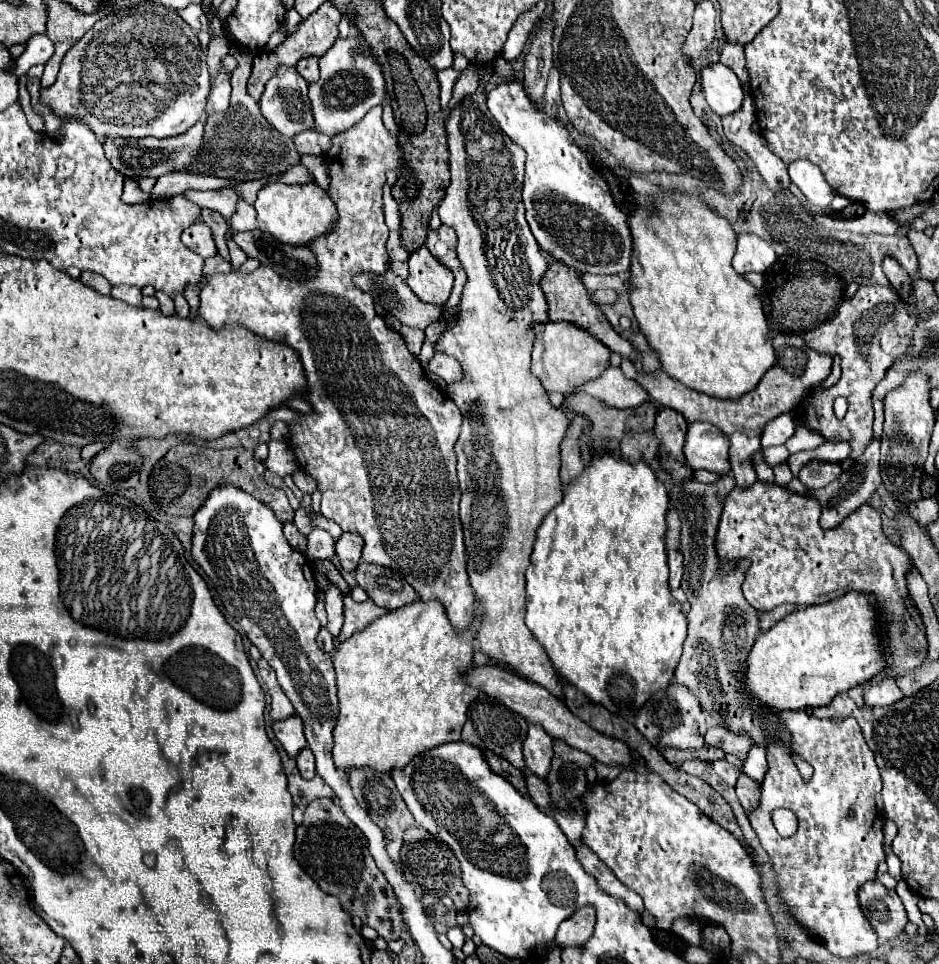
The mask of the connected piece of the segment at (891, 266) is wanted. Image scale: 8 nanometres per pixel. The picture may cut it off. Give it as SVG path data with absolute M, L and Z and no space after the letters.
M885 259L883 261L883 271L889 279L889 285L897 291L897 295L907 301L909 299L909 293L911 293L911 277L909 273L895 261L895 259Z

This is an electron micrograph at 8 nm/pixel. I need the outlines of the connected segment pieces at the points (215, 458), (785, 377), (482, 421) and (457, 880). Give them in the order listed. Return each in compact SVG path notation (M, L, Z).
M179 443L173 447L161 461L155 465L149 485L153 499L161 505L161 509L167 515L177 515L177 517L193 517L195 511L205 503L209 491L219 485L235 485L239 489L245 489L265 505L269 505L275 515L279 517L281 523L293 521L293 509L289 501L285 499L285 491L269 487L263 479L265 473L265 463L259 461L253 451L243 449L243 447L231 447L231 449L209 449L209 447L197 447L193 443Z
M777 333L773 339L773 349L777 355L775 365L761 377L761 383L741 395L735 401L725 401L725 399L713 399L707 397L703 393L697 393L693 389L687 389L685 385L681 385L679 381L667 377L663 371L649 375L649 373L639 373L637 381L639 385L649 393L649 397L653 401L657 401L661 407L671 407L675 411L679 411L689 423L693 421L709 421L715 427L719 427L731 441L731 471L735 477L735 483L739 487L751 487L757 481L755 469L751 465L751 453L761 449L761 433L763 427L775 419L781 413L787 413L795 407L795 403L799 403L807 391L815 385L819 385L821 381L827 379L827 375L831 373L831 357L823 357L821 353L815 353L813 349L807 347L807 343L803 343L801 335L787 335L787 333Z
M481 83L475 93L465 95L465 99L451 109L445 129L449 141L451 185L437 213L443 225L453 227L457 233L457 259L467 273L467 283L461 293L457 323L439 337L437 349L451 353L451 357L463 367L461 381L449 383L447 393L465 417L455 453L459 461L457 475L461 489L461 523L467 545L467 571L477 601L485 609L483 625L477 633L477 645L483 653L491 655L499 667L511 667L517 675L525 675L563 699L561 683L549 655L525 625L525 569L529 565L537 527L561 501L559 445L569 425L567 415L549 403L547 391L529 371L531 333L527 333L527 329L531 329L535 321L549 319L545 293L539 285L549 263L529 231L521 203L525 153L491 117L485 105L485 83Z
M407 827L403 833L403 849L401 849L401 861L403 861L403 875L411 885L417 885L425 895L433 895L433 897L451 897L457 911L467 907L467 889L461 881L461 869L459 869L459 861L453 855L451 847L445 845L441 839L433 837L431 833L427 833L427 829L423 827Z

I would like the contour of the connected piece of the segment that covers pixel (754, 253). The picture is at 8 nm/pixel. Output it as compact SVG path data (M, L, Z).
M737 235L737 253L733 257L733 269L743 273L755 271L755 273L765 273L773 263L777 255L773 247L757 237L757 235Z

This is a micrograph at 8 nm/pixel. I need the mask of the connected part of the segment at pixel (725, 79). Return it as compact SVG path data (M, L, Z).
M713 63L701 71L701 79L707 103L719 117L731 115L741 107L743 87L733 69L723 63Z

